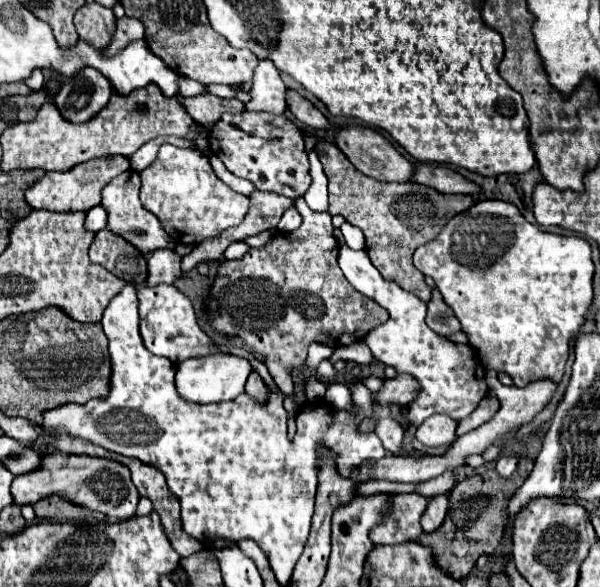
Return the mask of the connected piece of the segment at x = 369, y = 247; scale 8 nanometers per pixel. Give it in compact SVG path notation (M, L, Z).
M319 141L315 145L315 151L317 151L319 161L323 165L323 171L325 171L327 179L329 179L329 209L327 209L327 213L329 215L343 215L347 223L351 223L351 225L355 225L355 227L359 227L363 231L363 235L365 235L365 251L371 257L371 263L377 267L377 271L381 273L383 279L397 283L401 289L417 295L421 301L427 303L431 299L431 287L425 285L423 273L417 271L415 265L411 263L413 251L419 245L433 241L441 233L441 227L445 227L445 223L453 215L457 215L461 211L467 211L477 199L473 195L439 193L437 189L431 189L431 187L425 187L425 185L419 185L419 183L413 183L413 181L385 183L385 181L371 179L371 177L363 175L361 171L357 171L351 165L351 161L341 153L341 149L335 143L329 143L329 141Z

